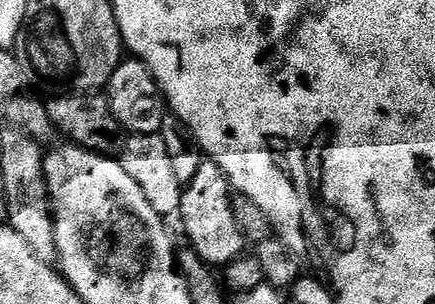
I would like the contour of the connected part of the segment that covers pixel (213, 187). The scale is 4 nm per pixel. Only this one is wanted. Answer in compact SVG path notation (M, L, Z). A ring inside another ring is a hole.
M208 159L202 160L195 179L184 186L179 218L181 217L181 225L185 228L185 237L189 240L186 242L188 248L194 249L210 267L227 266L246 252L247 242L233 210L234 196L235 190L230 185L223 167Z

